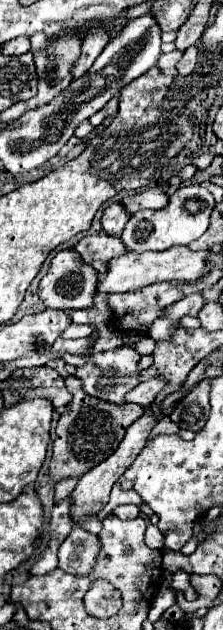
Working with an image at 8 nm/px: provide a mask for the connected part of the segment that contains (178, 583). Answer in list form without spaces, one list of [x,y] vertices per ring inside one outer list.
[[[177,570],[175,574],[173,574],[173,584],[171,584],[171,588],[173,590],[181,590],[189,600],[193,600],[197,594],[193,592],[193,588],[191,588],[191,584],[189,584],[189,574],[185,572],[185,570]]]

